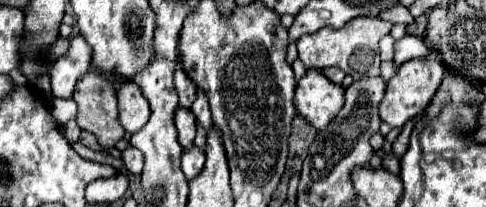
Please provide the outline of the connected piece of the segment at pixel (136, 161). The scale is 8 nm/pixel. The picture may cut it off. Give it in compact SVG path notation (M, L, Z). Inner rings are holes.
M129 146L123 152L123 164L131 174L141 174L141 170L143 170L143 152L135 146Z

